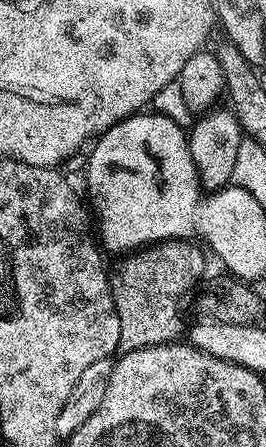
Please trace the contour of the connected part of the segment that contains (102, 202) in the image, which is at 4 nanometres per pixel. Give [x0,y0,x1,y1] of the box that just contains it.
[85,114,207,254]

